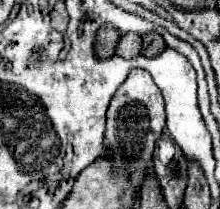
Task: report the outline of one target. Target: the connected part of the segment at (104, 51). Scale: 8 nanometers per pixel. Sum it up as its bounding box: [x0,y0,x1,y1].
[94,28,118,58]

